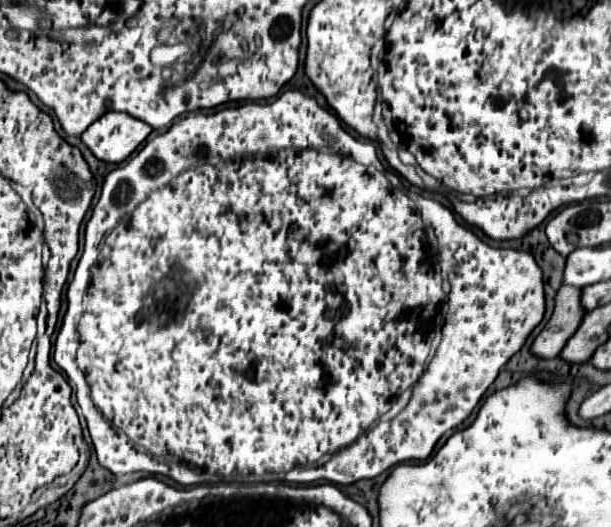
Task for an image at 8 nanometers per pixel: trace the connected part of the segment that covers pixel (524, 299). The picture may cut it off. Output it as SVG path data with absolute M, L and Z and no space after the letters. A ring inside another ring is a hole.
M288 90L274 102L264 106L242 104L224 108L216 114L192 112L186 118L174 122L164 134L148 140L146 146L140 152L132 154L124 166L112 170L106 176L100 200L86 224L84 254L74 273L74 280L68 284L68 310L54 344L54 362L76 386L76 400L88 422L98 462L104 468L108 468L112 474L162 474L182 486L206 482L216 484L222 480L246 483L285 482L293 485L296 482L310 484L322 480L330 484L352 484L364 478L374 478L390 466L406 460L426 460L440 436L470 416L470 412L484 396L486 388L496 380L500 368L526 344L532 330L544 318L546 302L542 270L534 262L532 254L492 248L484 244L468 228L458 224L454 214L440 202L424 198L422 194L410 190L404 192L400 186L394 186L390 180L386 180L386 174L380 171L382 164L373 142L352 138L346 130L342 130L340 122L332 114L316 104L314 98L304 96L300 90ZM246 154L266 154L266 158L246 158ZM440 268L442 272L446 272L450 282L445 296L440 288ZM428 300L442 300L439 308L448 312L445 316L440 316L437 312L435 316L431 347L428 344L430 320L426 320L424 316ZM433 348L435 352L432 362L414 386L414 392L422 396L414 398L424 398L424 392L428 392L428 398L434 404L444 402L444 416L438 416L438 422L436 416L396 416L389 421L381 421L381 417L376 424L378 416L382 414L370 414L370 410L366 410L366 406L358 402L358 382L362 382L366 366L394 366L394 386L390 386L390 390L398 394L402 386L414 384L414 378L422 372L424 360Z

